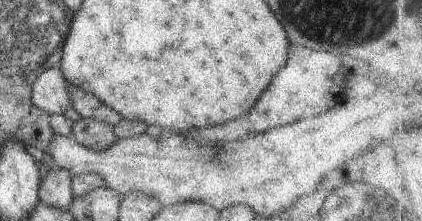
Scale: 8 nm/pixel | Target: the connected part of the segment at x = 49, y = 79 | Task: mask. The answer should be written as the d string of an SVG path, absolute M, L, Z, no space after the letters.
M60 68L45 69L34 82L31 93L32 103L50 115L64 115L72 107L67 92L67 82Z

